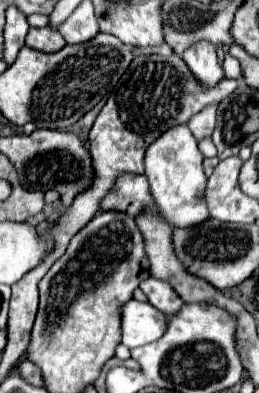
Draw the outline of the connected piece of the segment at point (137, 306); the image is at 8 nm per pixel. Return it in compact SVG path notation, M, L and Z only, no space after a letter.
M130 300L120 310L122 322L122 344L128 348L138 348L158 340L164 334L166 318L150 302Z

